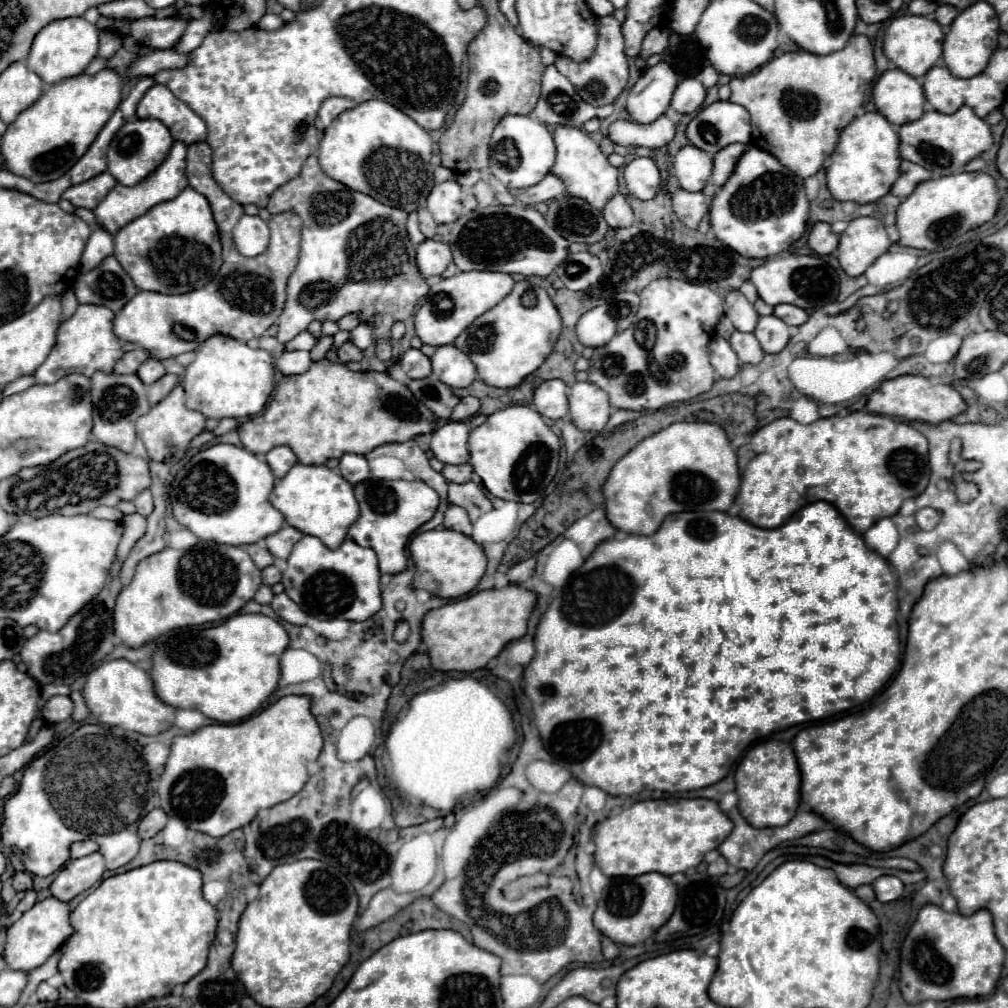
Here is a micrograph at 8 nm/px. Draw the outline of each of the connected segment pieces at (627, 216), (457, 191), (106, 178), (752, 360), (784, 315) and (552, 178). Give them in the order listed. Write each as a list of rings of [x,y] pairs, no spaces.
[[[617,194],[615,198],[611,198],[607,202],[607,206],[603,208],[603,218],[607,220],[607,224],[611,228],[625,228],[625,226],[633,224],[631,206],[625,202],[625,198],[621,194]]]
[[[455,180],[435,184],[431,194],[427,196],[427,210],[433,214],[437,224],[449,224],[463,214],[461,204],[461,186]]]
[[[103,172],[103,174],[97,174],[95,178],[87,180],[87,182],[81,182],[77,186],[71,186],[63,192],[61,198],[69,200],[75,208],[89,208],[93,210],[105,196],[107,192],[115,186],[115,178],[111,178],[109,172]]]
[[[735,330],[729,338],[729,344],[743,364],[759,364],[765,356],[765,352],[761,350],[761,346],[753,334],[745,334],[745,332]]]
[[[779,304],[779,306],[775,306],[773,314],[789,326],[801,326],[807,320],[807,312],[799,306],[793,306],[793,304]]]
[[[547,174],[539,184],[527,188],[527,190],[521,190],[517,194],[517,200],[525,206],[531,206],[531,204],[537,204],[537,202],[547,202],[551,198],[557,198],[565,194],[565,182],[561,178],[557,178],[555,174]]]

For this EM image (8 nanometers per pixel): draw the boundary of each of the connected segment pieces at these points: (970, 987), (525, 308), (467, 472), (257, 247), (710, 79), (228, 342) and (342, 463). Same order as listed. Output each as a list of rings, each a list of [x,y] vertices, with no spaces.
[[[925,904],[901,946],[901,996],[907,1004],[989,996],[1001,976],[1003,958],[1005,948],[993,934],[989,910],[977,910],[971,916],[963,916],[959,912],[945,912],[935,904]]]
[[[517,282],[495,308],[479,316],[453,342],[475,364],[479,378],[495,388],[515,388],[551,354],[561,334],[561,318],[547,292],[529,282]]]
[[[445,464],[445,468],[441,470],[441,474],[447,478],[447,482],[469,482],[471,476],[473,476],[473,468],[471,464],[461,464],[461,466],[451,466],[451,464]]]
[[[241,216],[233,228],[233,242],[243,256],[259,256],[269,244],[269,228],[259,216]]]
[[[707,66],[707,68],[703,68],[703,70],[697,74],[697,80],[699,80],[705,88],[715,86],[715,84],[717,84],[717,78],[719,78],[719,74],[715,72],[713,66]]]
[[[225,334],[209,336],[197,350],[195,360],[187,366],[187,408],[207,418],[247,418],[263,412],[275,386],[273,358],[269,352],[249,348],[245,342]]]
[[[343,454],[339,458],[339,472],[341,476],[351,482],[351,484],[357,484],[357,482],[363,482],[369,478],[369,466],[367,466],[367,460],[365,456],[361,454]]]

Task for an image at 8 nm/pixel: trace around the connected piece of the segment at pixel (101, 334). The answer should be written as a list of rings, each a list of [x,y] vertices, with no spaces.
[[[79,304],[75,314],[61,322],[61,326],[57,330],[57,342],[55,342],[51,354],[35,370],[33,376],[35,376],[37,384],[51,384],[73,372],[83,374],[87,378],[91,378],[95,372],[111,374],[115,362],[123,356],[121,340],[113,334],[113,318],[115,318],[115,314],[111,314],[111,310],[107,310],[105,306]]]

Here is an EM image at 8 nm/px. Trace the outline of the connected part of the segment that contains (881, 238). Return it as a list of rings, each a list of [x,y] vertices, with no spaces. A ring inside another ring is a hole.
[[[855,218],[839,236],[837,260],[845,274],[861,276],[889,246],[891,240],[879,218]]]

